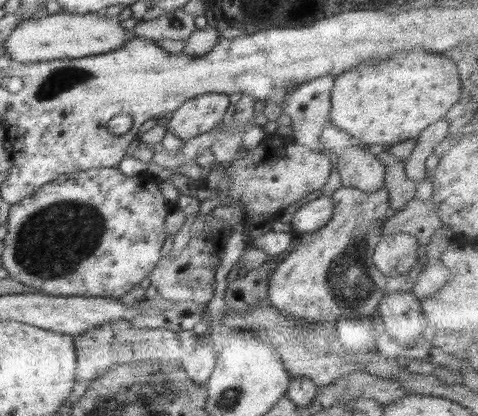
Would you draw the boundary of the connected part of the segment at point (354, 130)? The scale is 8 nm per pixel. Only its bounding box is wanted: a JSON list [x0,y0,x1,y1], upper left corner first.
[329,49,461,145]

